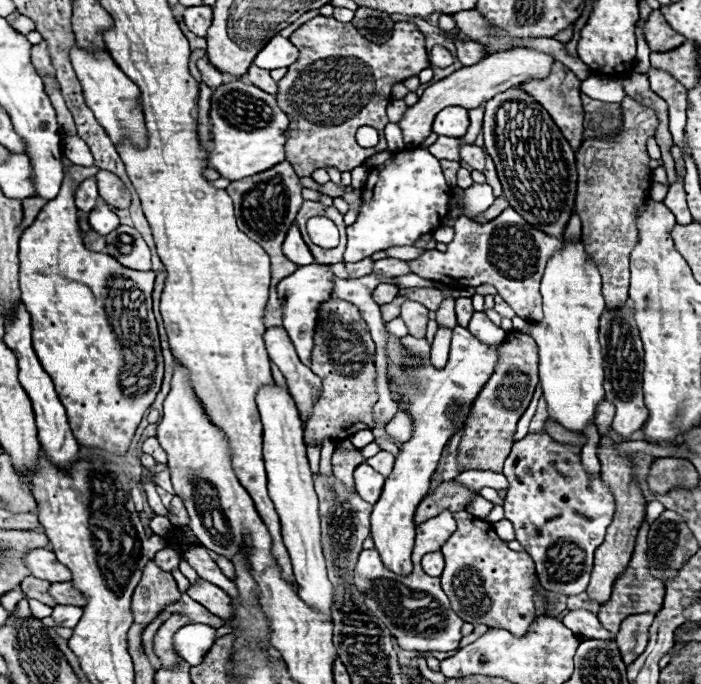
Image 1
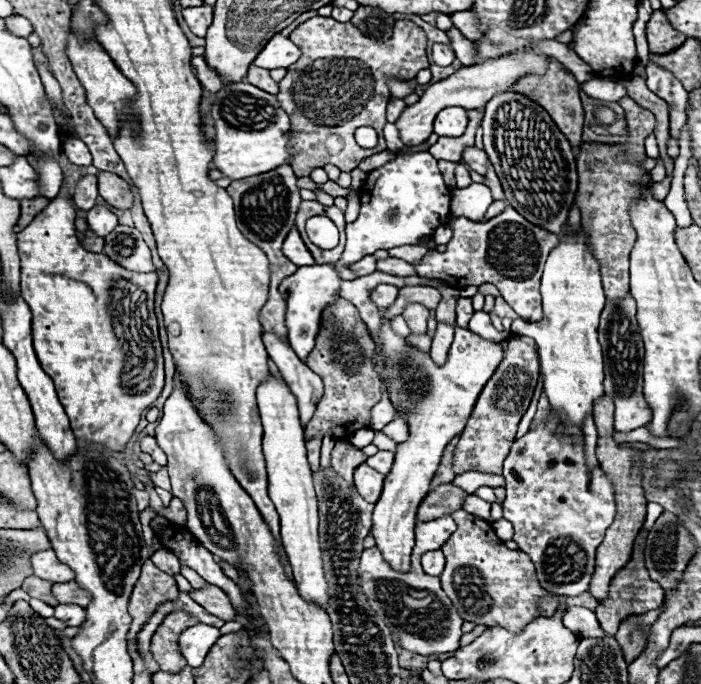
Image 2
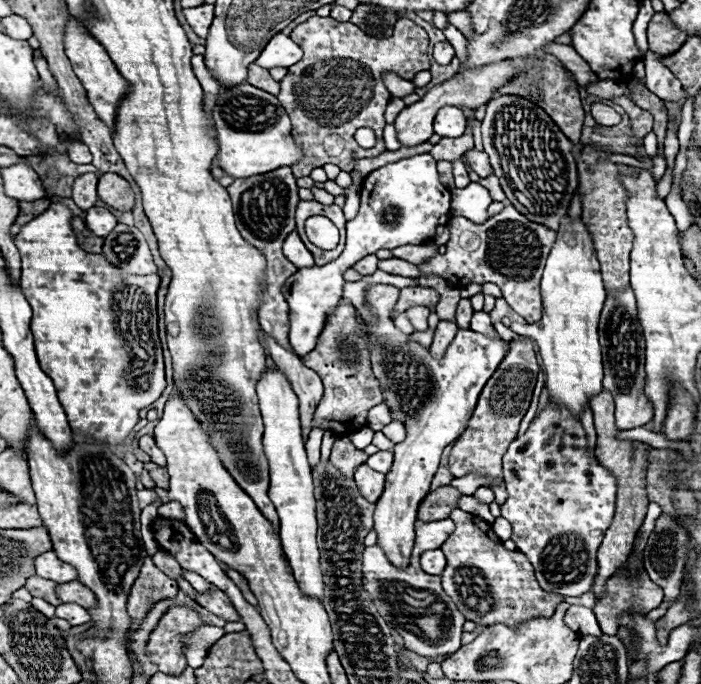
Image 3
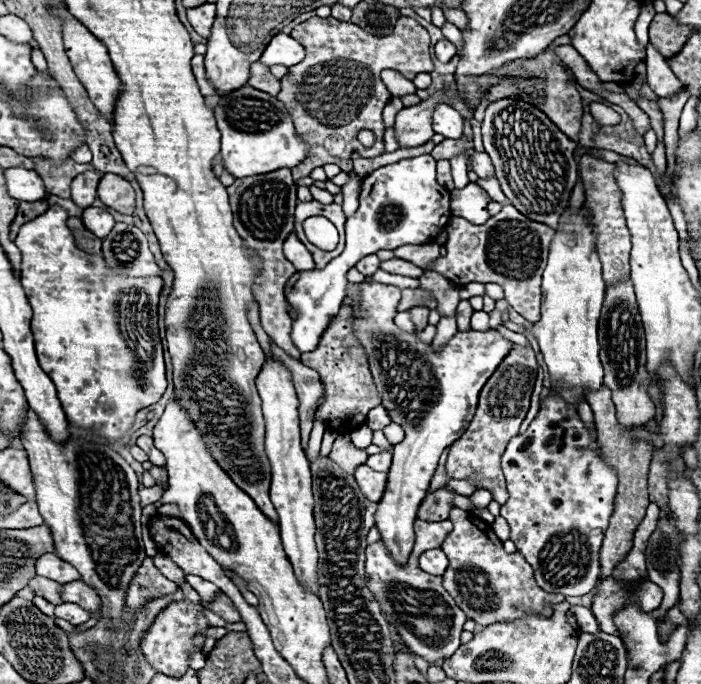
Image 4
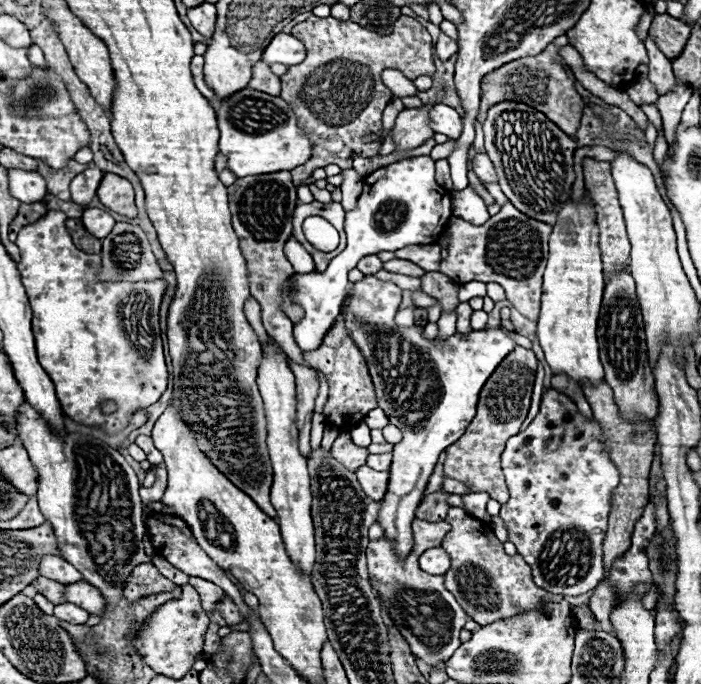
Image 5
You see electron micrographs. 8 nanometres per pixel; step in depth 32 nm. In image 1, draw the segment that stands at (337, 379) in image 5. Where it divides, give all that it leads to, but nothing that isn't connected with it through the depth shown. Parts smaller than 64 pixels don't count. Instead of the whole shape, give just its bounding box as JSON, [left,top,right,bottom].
[304,298,376,444]

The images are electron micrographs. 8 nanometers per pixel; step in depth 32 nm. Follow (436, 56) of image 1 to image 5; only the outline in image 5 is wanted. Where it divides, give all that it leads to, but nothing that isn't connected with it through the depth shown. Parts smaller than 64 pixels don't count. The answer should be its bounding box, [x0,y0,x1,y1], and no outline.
[436,34,458,62]

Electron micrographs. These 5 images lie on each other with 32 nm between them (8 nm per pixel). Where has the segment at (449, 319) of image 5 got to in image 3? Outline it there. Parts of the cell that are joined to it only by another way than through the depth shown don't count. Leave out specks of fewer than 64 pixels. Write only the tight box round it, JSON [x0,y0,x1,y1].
[430,322,458,360]

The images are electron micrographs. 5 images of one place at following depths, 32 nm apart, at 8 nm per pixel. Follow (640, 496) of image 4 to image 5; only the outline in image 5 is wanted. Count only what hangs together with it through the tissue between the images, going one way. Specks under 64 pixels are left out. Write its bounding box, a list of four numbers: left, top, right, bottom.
[582,382,656,572]

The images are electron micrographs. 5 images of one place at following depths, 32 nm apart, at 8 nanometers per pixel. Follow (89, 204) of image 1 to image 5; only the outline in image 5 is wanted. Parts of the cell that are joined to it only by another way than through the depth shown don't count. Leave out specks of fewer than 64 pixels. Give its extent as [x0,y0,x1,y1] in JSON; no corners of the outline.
[70,164,104,206]

